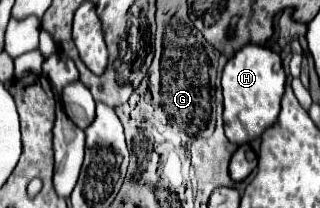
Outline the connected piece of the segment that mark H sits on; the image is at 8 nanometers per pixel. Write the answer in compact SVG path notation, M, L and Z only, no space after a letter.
M243 46L223 68L223 120L225 120L225 136L229 142L241 146L247 144L263 134L277 116L279 116L279 102L283 96L285 86L285 72L281 66L279 54L263 46Z

